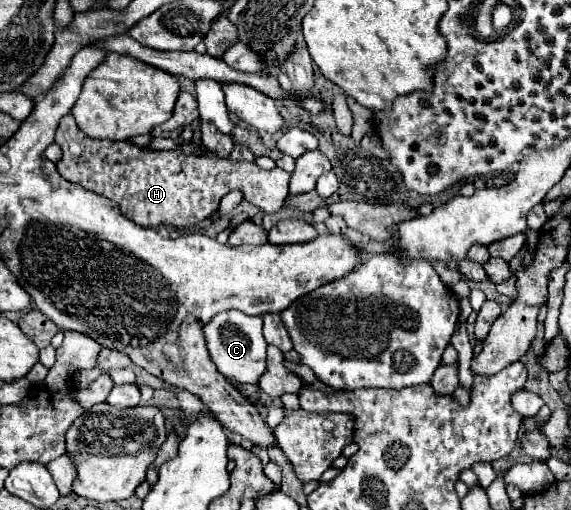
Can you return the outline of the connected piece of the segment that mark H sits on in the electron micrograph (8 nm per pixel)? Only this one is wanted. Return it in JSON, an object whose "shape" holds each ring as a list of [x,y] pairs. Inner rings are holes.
{"shape":[[[67,114],[61,120],[55,142],[63,150],[63,156],[57,162],[57,170],[65,180],[117,202],[127,218],[131,218],[135,224],[145,226],[145,228],[157,228],[161,224],[175,226],[175,228],[197,226],[207,216],[217,212],[221,198],[231,190],[243,190],[245,200],[263,208],[269,214],[277,212],[289,194],[289,174],[281,168],[261,170],[255,162],[249,164],[249,162],[231,162],[229,158],[217,158],[207,148],[193,148],[191,142],[183,142],[177,150],[151,150],[151,148],[135,146],[131,142],[93,140],[93,138],[83,136],[77,130],[71,114]]]}

